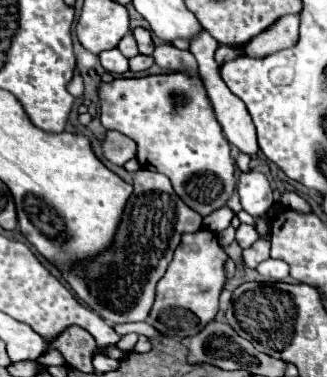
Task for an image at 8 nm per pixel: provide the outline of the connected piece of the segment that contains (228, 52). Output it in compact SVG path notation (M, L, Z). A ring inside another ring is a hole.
M220 45L215 52L214 58L216 62L219 64L219 66L221 66L225 62L238 58L239 56L241 56L241 54L242 54L242 51L237 48Z

